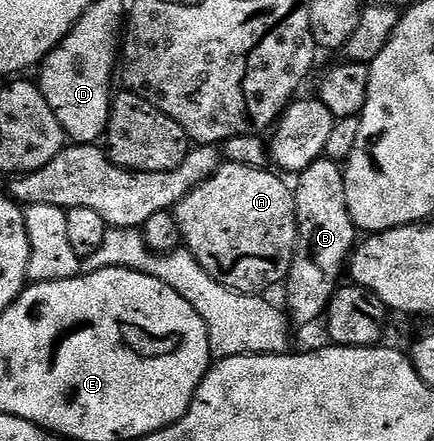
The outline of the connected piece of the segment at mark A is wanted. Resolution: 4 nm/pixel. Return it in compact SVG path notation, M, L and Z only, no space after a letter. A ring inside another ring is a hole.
M227 161L221 162L220 168L211 175L205 183L200 183L189 193L185 199L174 208L174 214L178 221L178 229L182 236L182 243L187 250L202 265L202 269L206 269L206 273L210 273L222 285L226 285L232 291L240 291L244 295L259 295L268 293L271 287L276 287L287 280L290 273L290 265L296 256L296 241L298 239L298 221L296 220L296 197L291 186L288 187L279 179L281 176L275 170L268 171L264 167L251 167L250 165L238 165Z

